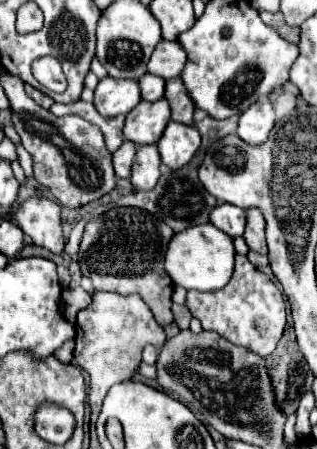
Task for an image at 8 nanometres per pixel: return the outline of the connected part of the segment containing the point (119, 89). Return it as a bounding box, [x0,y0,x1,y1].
[93,76,141,116]

